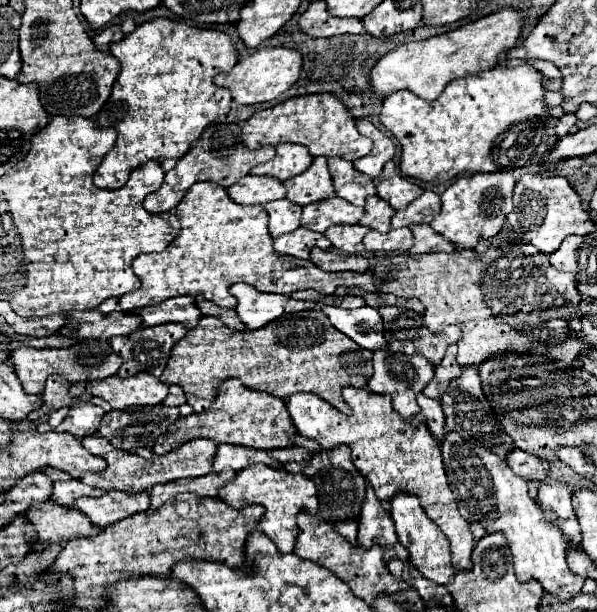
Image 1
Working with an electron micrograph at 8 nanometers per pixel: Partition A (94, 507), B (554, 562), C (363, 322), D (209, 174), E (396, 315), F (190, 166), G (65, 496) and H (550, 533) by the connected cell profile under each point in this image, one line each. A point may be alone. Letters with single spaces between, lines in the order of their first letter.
A
B H
C
D F
E
G

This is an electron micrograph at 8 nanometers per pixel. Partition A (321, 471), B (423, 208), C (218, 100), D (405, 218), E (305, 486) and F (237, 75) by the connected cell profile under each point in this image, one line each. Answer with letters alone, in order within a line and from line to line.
A
B D
C
E
F

